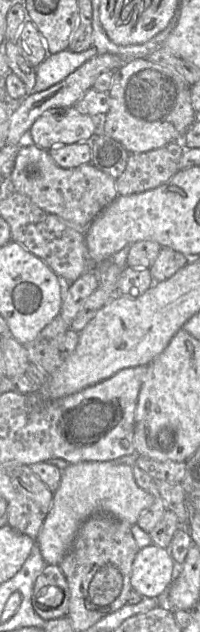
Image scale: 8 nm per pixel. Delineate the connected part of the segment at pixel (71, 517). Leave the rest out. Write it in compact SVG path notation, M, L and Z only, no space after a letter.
M116 461L71 463L61 472L60 484L53 494L52 505L36 537L36 543L47 564L59 565L71 548L79 528L90 516L105 513L132 526L152 502L153 497L136 483L130 465Z

